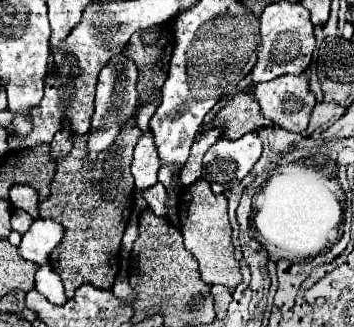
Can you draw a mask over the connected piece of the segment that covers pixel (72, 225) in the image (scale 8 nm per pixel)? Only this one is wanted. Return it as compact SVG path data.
M134 113L126 123L122 123L120 133L114 139L114 143L106 151L102 151L96 157L96 161L92 161L92 163L86 161L86 155L88 155L88 145L86 145L88 143L88 135L74 137L72 151L68 155L64 155L62 159L58 159L58 171L56 171L52 187L50 187L50 197L40 203L40 217L42 219L60 221L62 227L66 227L66 235L62 239L62 243L50 255L50 265L60 275L68 299L84 283L94 283L96 287L102 287L102 289L110 289L114 285L114 279L118 275L120 241L122 241L126 223L130 219L132 207L134 207L134 177L130 173L130 163L132 163L134 147L136 147L138 139L142 135L144 133L138 129L136 113Z

